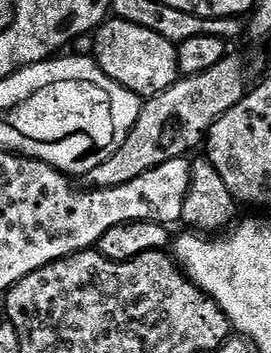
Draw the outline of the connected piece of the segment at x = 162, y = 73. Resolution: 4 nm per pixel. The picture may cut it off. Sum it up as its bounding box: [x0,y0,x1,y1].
[94,17,180,99]

